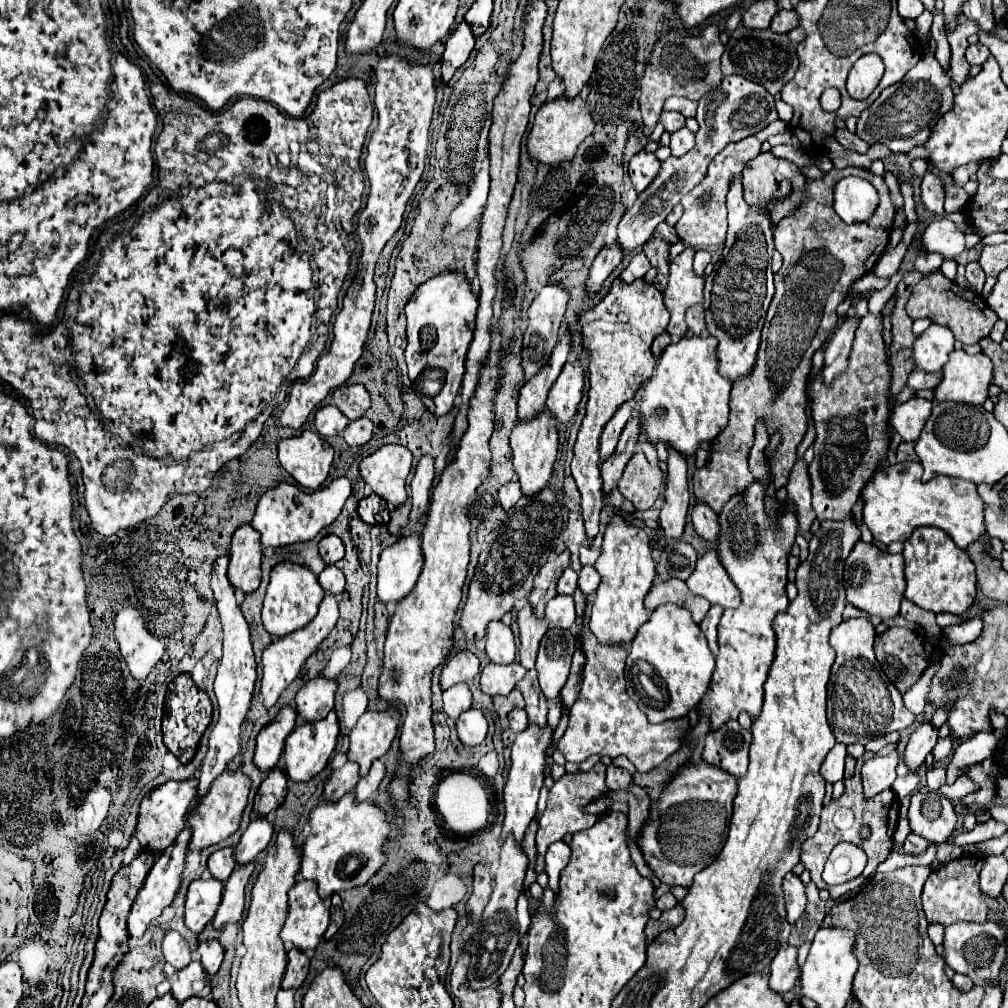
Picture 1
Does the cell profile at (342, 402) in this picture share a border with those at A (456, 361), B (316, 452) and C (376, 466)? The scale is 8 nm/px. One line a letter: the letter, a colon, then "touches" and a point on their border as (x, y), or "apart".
A: apart
B: apart
C: apart

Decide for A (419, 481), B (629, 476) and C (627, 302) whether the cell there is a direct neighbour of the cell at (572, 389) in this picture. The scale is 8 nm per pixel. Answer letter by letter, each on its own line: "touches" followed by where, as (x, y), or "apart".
A: apart
B: apart
C: touches (586, 369)

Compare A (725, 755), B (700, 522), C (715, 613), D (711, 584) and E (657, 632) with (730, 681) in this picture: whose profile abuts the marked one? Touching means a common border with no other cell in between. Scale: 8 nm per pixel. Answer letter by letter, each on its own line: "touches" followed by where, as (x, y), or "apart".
A: touches (723, 723)
B: touches (720, 530)
C: touches (717, 633)
D: touches (729, 578)
E: touches (709, 681)

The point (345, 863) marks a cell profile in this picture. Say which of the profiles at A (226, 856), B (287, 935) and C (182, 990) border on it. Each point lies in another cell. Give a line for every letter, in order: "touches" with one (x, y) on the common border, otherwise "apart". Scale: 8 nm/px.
A: apart
B: touches (316, 888)
C: apart

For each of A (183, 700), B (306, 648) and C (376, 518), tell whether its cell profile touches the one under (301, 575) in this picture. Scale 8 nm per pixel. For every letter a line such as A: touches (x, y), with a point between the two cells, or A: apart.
A: apart
B: touches (306, 624)
C: apart

